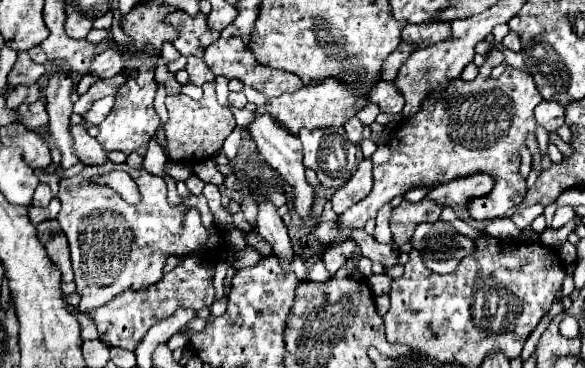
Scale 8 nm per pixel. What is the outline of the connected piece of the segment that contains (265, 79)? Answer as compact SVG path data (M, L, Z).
M234 24L226 26L222 32L220 32L220 38L216 42L212 42L208 48L206 48L206 54L204 54L204 62L208 64L208 68L216 74L216 76L224 76L228 80L236 78L240 82L244 82L246 86L266 94L266 96L282 96L286 92L296 92L300 90L304 84L300 82L300 78L292 72L286 72L286 70L276 70L276 68L270 68L270 66L262 66L258 64L258 60L254 58L254 54L250 52L250 48L246 44L242 44L242 38L238 36L238 28L234 28Z

